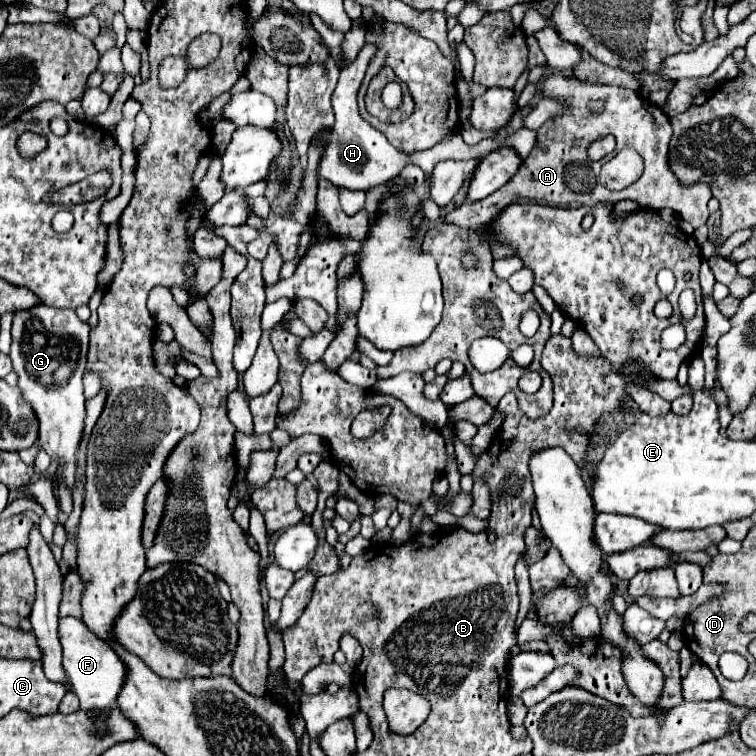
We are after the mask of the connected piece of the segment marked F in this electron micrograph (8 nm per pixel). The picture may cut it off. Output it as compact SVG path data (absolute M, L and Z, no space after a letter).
M73 617L59 621L59 639L63 647L63 669L79 697L81 709L109 709L109 705L115 705L127 679L127 665L117 655L117 651L95 633L91 633L83 621Z

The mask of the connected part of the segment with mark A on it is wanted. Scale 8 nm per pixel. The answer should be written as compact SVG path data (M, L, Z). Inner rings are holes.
M552 68L547 79L543 79L541 83L541 91L545 97L555 97L563 101L569 109L559 117L547 121L537 131L535 149L525 159L523 169L519 169L519 173L515 173L515 177L509 183L505 183L501 189L497 189L495 193L491 193L481 201L465 201L461 207L457 207L445 217L447 223L455 223L459 227L473 231L483 231L489 225L489 221L501 213L503 207L515 203L517 199L537 199L561 207L569 207L569 205L595 207L599 203L615 205L621 199L633 199L645 209L647 207L673 209L683 221L691 223L695 229L707 223L709 219L707 203L711 199L711 189L705 183L681 187L679 181L673 177L673 173L667 169L667 145L671 139L671 125L669 125L669 117L659 107L649 105L647 101L643 103L643 97L639 97L631 89L621 89L613 85L587 85L575 77L569 77ZM589 101L603 101L605 103L603 111L593 113L589 109ZM603 135L613 135L617 139L615 151L603 157L601 161L589 161L589 157L585 155L587 145ZM623 147L631 147L643 157L645 171L639 177L639 181L625 187L623 191L609 191L599 183L599 169L607 159L617 155Z

